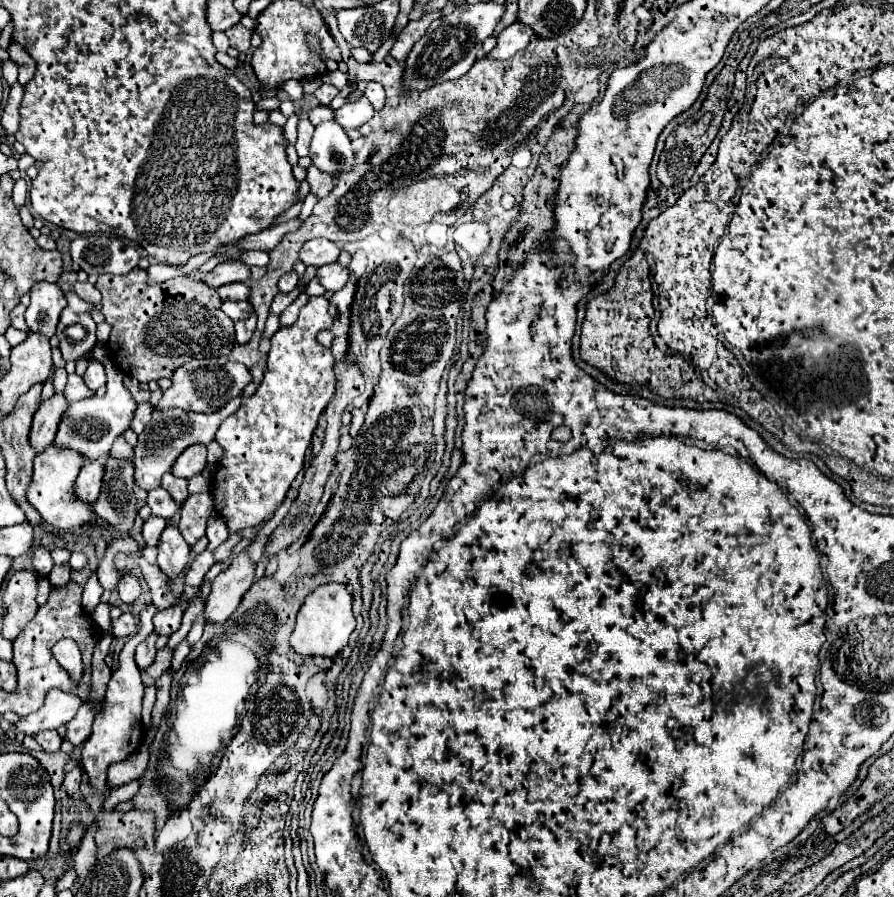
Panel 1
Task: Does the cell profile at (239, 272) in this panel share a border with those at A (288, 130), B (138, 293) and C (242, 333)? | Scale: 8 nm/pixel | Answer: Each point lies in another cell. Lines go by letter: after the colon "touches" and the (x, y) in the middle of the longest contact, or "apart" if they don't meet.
A: apart
B: touches (206, 284)
C: apart

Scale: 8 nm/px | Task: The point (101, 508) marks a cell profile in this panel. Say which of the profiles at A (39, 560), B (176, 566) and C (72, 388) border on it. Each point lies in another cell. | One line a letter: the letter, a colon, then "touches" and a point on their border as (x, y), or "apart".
A: apart
B: apart
C: apart

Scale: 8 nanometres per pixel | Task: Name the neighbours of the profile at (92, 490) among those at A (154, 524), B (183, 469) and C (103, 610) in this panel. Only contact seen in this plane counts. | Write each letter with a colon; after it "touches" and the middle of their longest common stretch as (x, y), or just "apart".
A: apart
B: apart
C: apart

